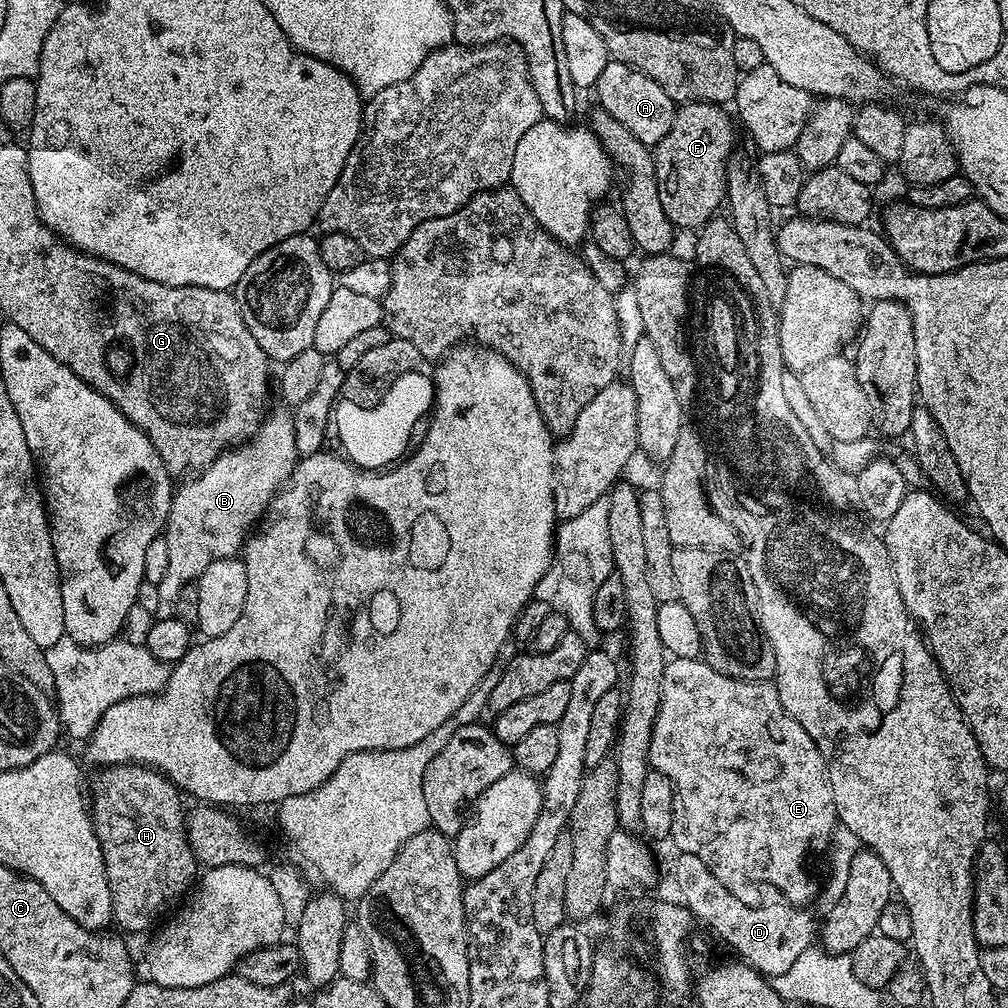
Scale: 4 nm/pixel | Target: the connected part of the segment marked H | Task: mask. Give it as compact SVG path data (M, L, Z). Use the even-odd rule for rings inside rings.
M126 763L126 764L113 764L111 766L104 766L99 769L100 772L96 776L96 781L91 781L90 784L90 811L92 814L92 825L96 831L98 842L102 846L102 858L106 866L106 878L110 886L110 894L112 895L112 919L115 927L125 928L128 932L144 932L184 891L191 889L198 880L198 861L194 850L188 841L188 826L186 823L186 807L180 799L182 793L163 772L149 768L142 764Z

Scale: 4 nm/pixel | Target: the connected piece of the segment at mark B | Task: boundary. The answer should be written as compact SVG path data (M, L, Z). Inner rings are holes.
M279 407L280 408L274 410L272 408L271 411L263 417L260 428L252 436L251 440L247 443L241 444L239 447L233 447L228 451L224 451L211 465L199 469L199 471L193 475L196 476L193 480L188 480L181 486L181 488L179 485L179 487L175 489L172 497L172 505L170 506L170 514L168 515L168 522L162 533L166 538L166 547L170 554L170 559L168 569L166 569L166 574L162 577L162 582L158 584L158 602L160 603L159 615L161 617L173 615L176 603L180 597L180 591L199 580L200 575L204 573L206 566L210 566L212 560L230 560L241 555L242 549L246 543L246 537L257 527L257 525L259 525L264 513L267 512L268 508L271 506L273 498L276 497L276 493L288 483L288 480L292 476L292 472L296 468L296 462L298 459L296 455L296 447L294 446L294 422L292 421L292 412L289 411L287 407Z

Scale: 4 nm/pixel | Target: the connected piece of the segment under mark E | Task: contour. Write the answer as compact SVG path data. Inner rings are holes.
M700 658L694 660L669 659L664 665L660 709L654 722L648 762L655 771L666 774L666 778L670 778L670 782L674 786L674 822L670 840L671 843L677 844L675 847L679 851L695 854L697 858L702 858L702 862L706 862L710 874L714 874L714 878L718 878L718 882L722 882L722 886L735 889L736 884L742 883L743 880L748 884L769 884L774 891L781 892L784 895L781 897L793 906L804 906L809 903L807 900L812 896L812 880L808 877L807 870L804 869L804 863L808 860L808 851L819 840L828 842L838 827L836 807L828 785L824 756L818 750L818 746L814 746L810 734L806 734L806 730L802 730L802 726L798 722L794 722L794 718L790 718L790 714L786 714L786 710L778 698L775 683L766 680L739 680L714 670Z

